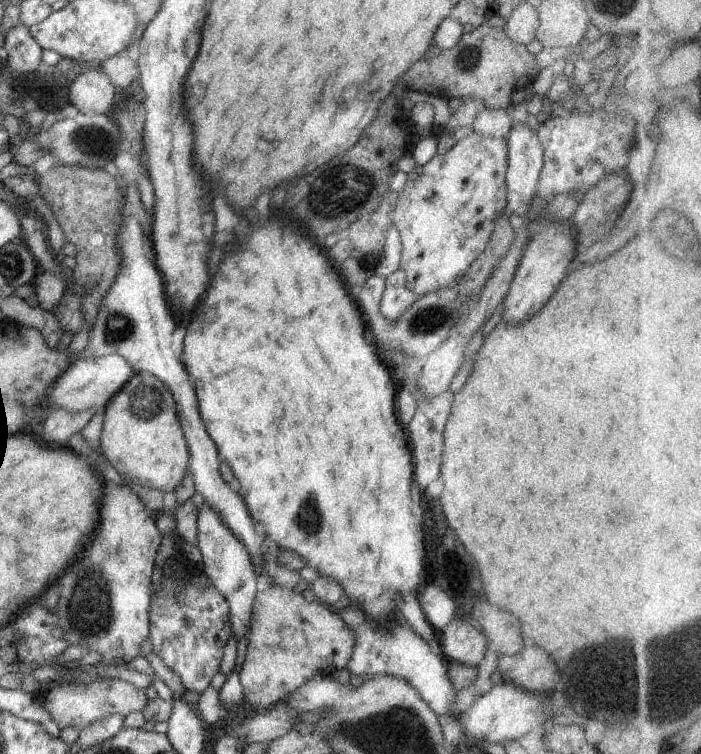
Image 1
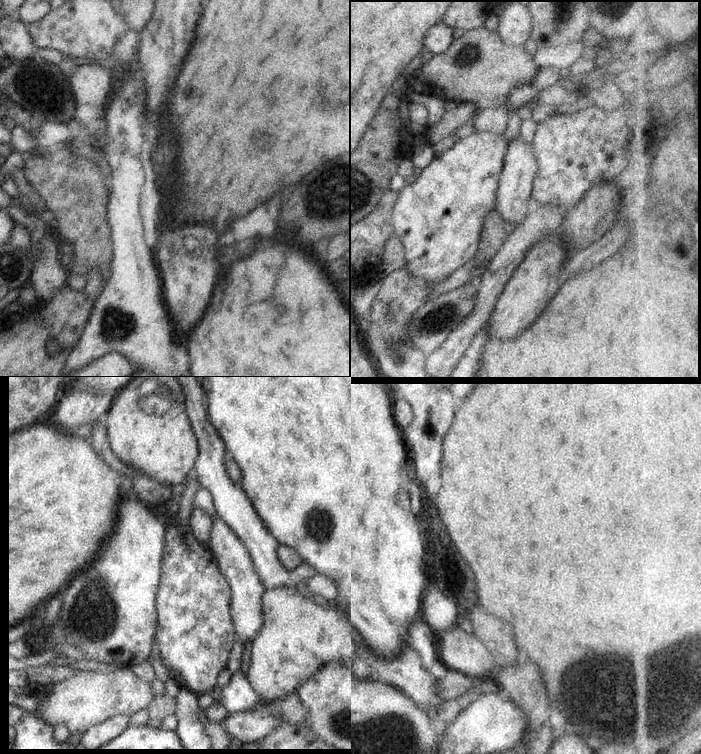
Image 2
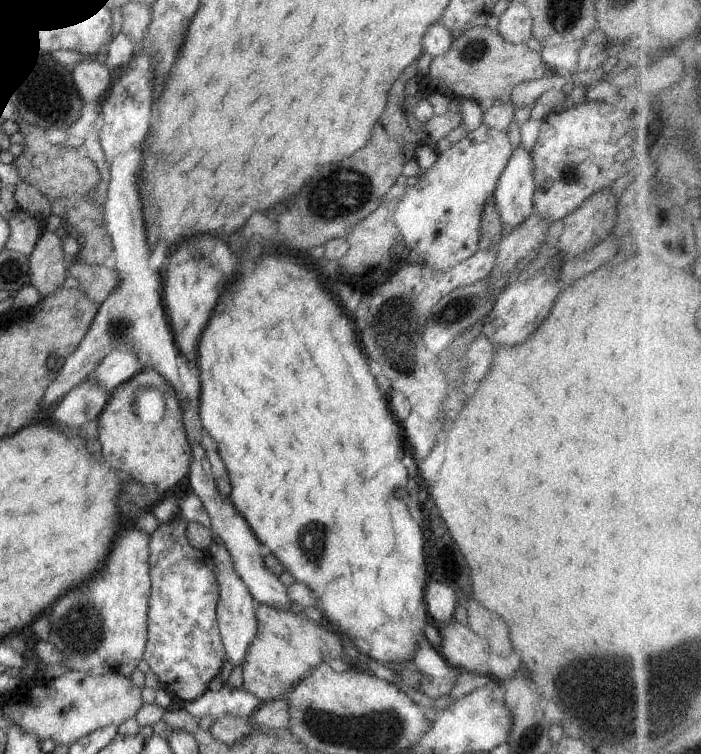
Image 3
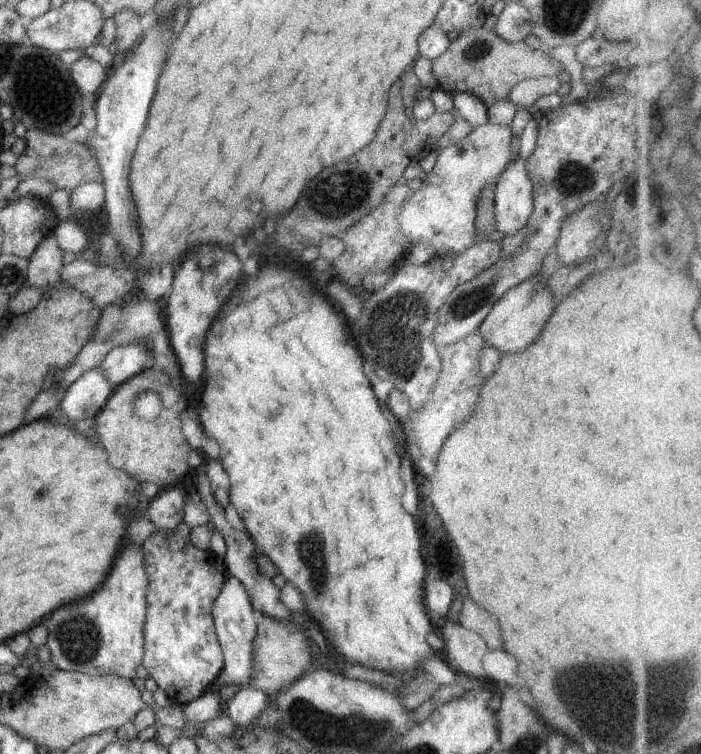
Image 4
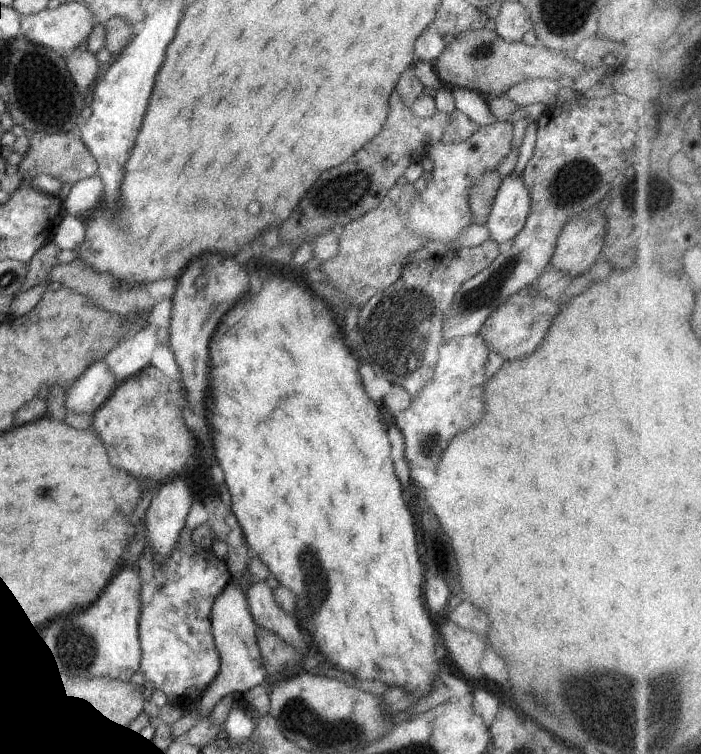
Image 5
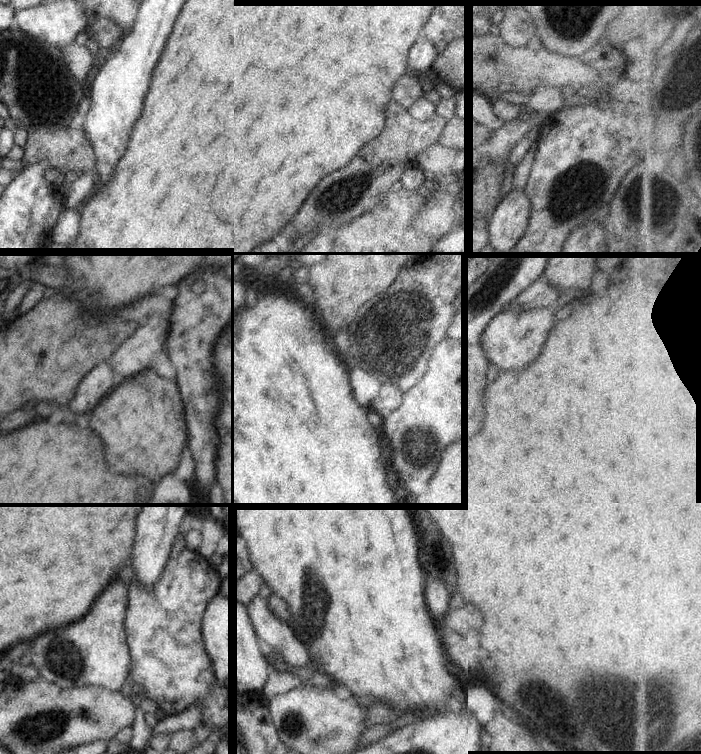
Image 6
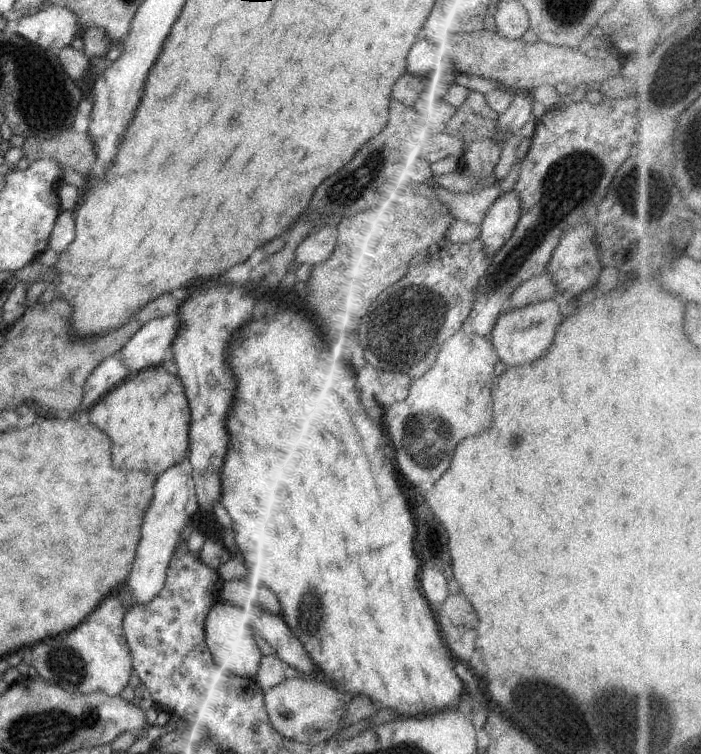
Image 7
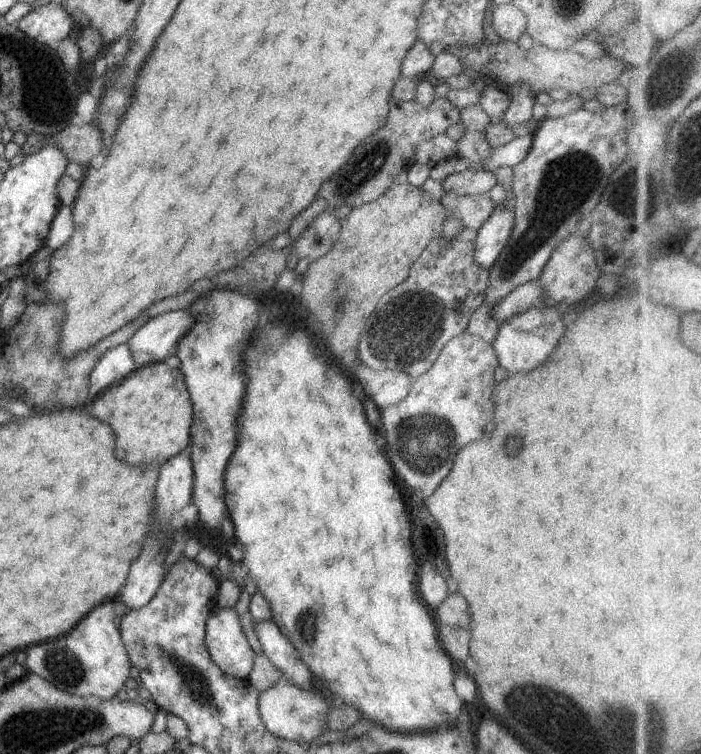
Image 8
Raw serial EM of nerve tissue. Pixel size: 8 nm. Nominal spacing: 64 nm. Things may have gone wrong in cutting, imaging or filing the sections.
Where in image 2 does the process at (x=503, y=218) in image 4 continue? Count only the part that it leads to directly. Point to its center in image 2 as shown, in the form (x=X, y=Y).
(x=514, y=200)

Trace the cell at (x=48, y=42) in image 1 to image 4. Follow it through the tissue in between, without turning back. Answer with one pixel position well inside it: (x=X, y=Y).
(x=77, y=25)

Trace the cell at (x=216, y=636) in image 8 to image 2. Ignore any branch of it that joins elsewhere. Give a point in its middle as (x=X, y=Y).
(x=234, y=562)

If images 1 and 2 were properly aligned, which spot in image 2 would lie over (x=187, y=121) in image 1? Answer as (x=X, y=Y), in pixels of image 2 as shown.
(x=185, y=120)

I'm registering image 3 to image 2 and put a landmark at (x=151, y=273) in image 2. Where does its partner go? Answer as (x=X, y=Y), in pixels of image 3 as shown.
(x=153, y=274)

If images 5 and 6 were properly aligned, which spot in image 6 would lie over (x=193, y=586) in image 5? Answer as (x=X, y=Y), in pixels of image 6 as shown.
(x=186, y=590)

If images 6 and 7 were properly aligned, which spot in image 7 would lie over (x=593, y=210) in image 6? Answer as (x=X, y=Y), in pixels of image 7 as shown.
(x=589, y=202)

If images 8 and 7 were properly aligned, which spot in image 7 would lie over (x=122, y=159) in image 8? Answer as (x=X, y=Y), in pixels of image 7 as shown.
(x=121, y=162)

